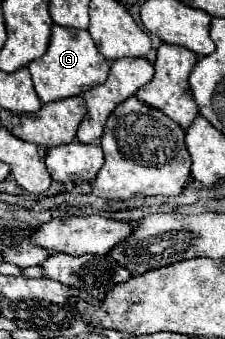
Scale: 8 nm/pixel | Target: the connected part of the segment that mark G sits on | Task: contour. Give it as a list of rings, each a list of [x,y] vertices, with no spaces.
[[[53,24],[51,30],[51,42],[43,58],[33,60],[29,64],[29,72],[33,78],[33,86],[41,102],[53,102],[61,98],[79,96],[85,90],[99,86],[105,82],[109,74],[109,62],[101,56],[97,50],[93,38],[87,30],[75,30],[75,28],[63,28],[59,24]]]

